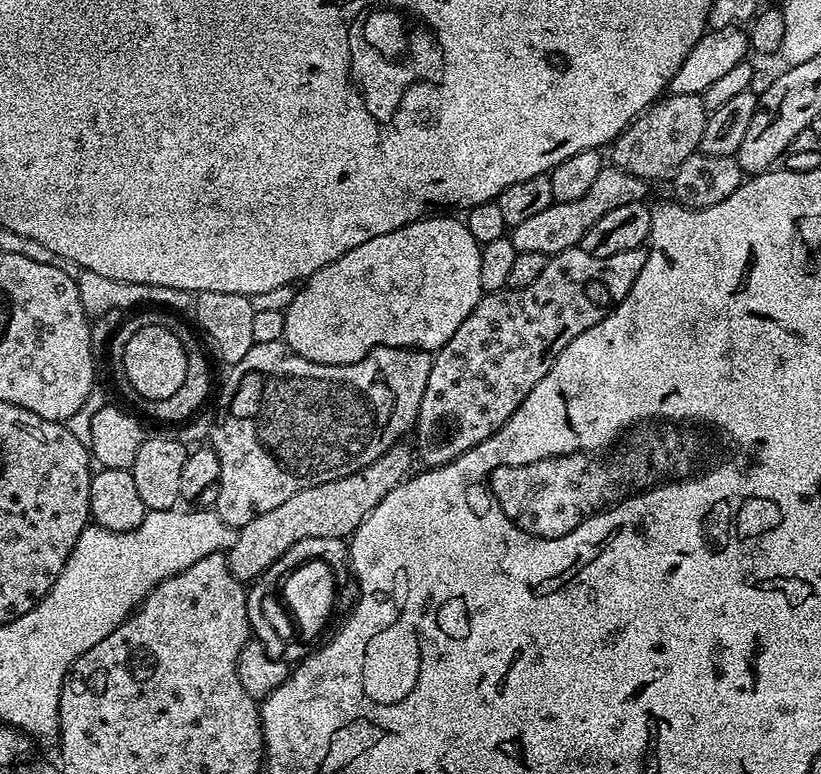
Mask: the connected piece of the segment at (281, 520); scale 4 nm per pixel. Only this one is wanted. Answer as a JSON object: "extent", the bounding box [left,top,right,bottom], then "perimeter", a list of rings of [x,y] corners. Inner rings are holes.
{"extent":[228,443,414,582],"perimeter":[[[407,443],[395,444],[382,458],[370,462],[362,470],[350,474],[346,478],[338,478],[334,482],[322,482],[318,486],[310,486],[306,490],[298,490],[282,506],[274,506],[266,514],[258,514],[254,522],[239,529],[236,534],[234,546],[228,549],[228,565],[232,571],[232,577],[241,582],[251,582],[260,576],[273,562],[282,558],[294,542],[302,542],[302,538],[338,538],[344,540],[351,537],[356,527],[364,521],[394,490],[404,483],[413,471],[414,452]],[[412,468],[412,469],[411,469]]]}

